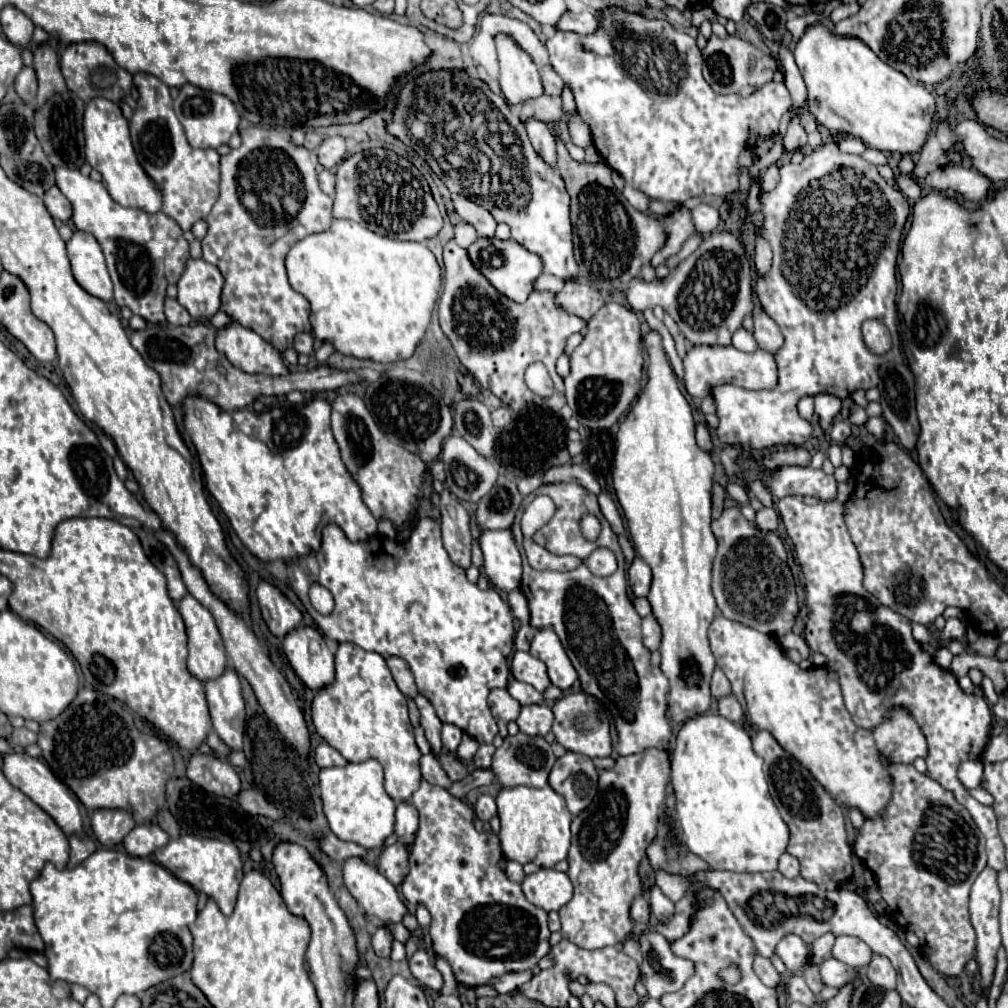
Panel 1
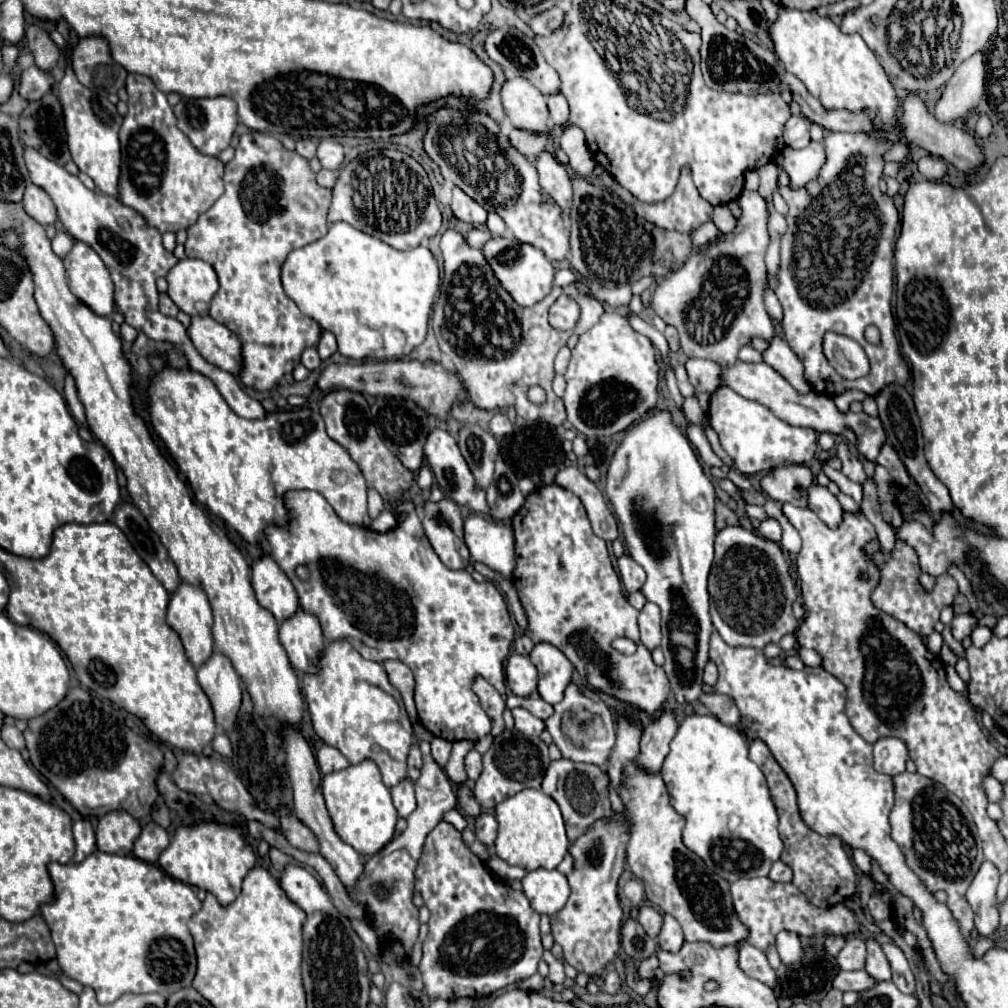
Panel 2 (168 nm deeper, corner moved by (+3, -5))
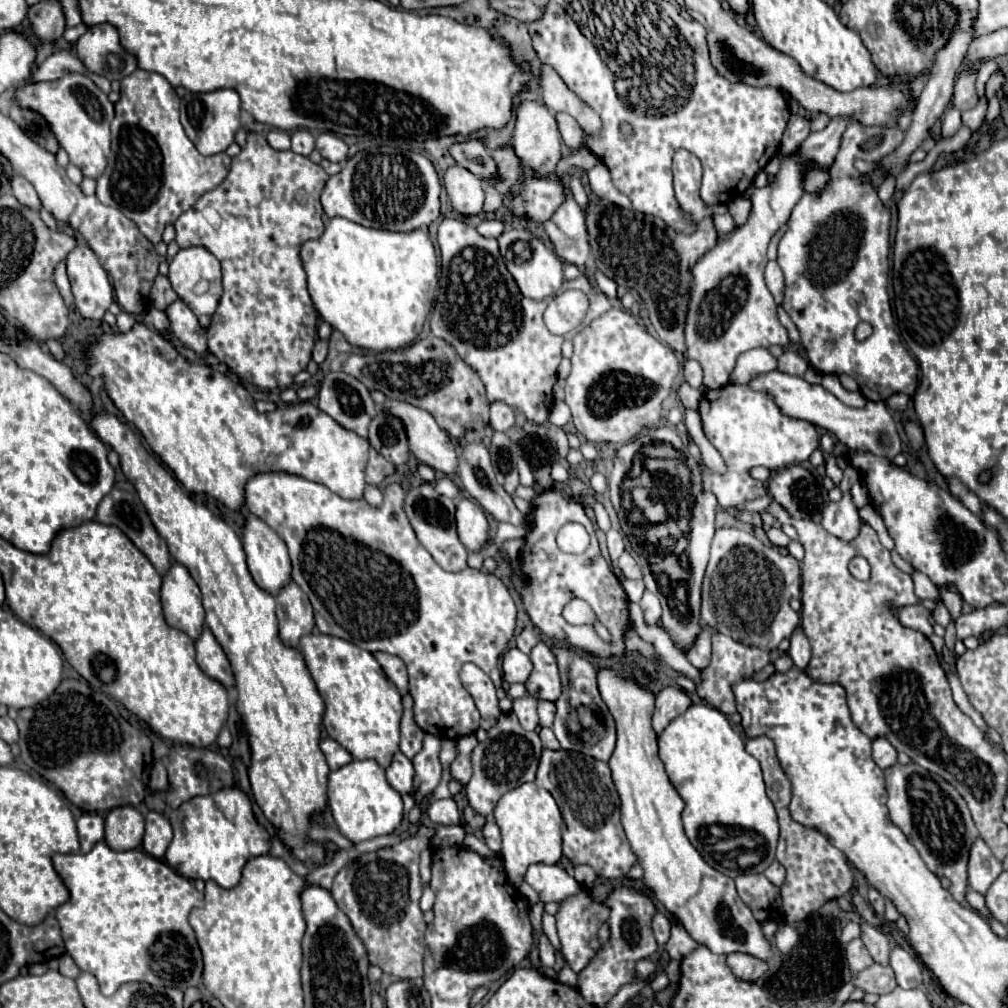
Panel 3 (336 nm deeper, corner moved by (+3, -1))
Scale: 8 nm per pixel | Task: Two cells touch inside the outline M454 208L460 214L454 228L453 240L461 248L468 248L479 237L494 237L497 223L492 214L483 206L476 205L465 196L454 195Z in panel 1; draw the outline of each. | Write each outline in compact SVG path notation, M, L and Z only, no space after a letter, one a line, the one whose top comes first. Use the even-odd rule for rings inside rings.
M454 195L454 208L460 214L460 222L472 224L476 228L479 237L494 237L497 223L492 214L483 206L476 205L472 200L468 200L465 196Z
M456 222L454 228L453 240L457 242L461 248L468 248L470 244L476 242L479 238L476 228L472 224L467 224L463 222Z

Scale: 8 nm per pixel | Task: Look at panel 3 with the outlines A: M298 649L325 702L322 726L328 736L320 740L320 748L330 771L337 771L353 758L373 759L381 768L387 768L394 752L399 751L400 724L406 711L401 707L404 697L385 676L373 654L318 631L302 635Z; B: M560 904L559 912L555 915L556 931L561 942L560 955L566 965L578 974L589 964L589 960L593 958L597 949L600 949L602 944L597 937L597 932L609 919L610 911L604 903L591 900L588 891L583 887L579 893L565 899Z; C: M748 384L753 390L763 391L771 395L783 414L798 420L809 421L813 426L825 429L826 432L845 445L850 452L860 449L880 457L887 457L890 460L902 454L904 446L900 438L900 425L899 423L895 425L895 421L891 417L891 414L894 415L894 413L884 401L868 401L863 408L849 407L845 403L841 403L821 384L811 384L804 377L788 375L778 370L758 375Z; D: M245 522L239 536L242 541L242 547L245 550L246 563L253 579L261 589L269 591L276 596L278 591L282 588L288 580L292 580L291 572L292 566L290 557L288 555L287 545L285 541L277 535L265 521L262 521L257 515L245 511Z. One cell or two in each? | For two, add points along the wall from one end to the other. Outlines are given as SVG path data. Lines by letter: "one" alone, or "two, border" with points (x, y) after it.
A: two, border (327, 736), (336, 740), (353, 757)
B: one
C: one
D: one

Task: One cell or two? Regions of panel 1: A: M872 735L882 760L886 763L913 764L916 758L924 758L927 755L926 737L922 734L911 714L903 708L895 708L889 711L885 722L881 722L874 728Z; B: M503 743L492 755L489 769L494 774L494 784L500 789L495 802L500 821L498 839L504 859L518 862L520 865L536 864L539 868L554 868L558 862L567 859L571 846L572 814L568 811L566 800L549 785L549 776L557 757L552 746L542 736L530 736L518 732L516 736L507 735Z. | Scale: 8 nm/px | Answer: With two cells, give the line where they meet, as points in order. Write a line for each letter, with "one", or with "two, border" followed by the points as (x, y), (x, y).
A: one
B: two, border (548, 785), (542, 787), (516, 785), (500, 788)

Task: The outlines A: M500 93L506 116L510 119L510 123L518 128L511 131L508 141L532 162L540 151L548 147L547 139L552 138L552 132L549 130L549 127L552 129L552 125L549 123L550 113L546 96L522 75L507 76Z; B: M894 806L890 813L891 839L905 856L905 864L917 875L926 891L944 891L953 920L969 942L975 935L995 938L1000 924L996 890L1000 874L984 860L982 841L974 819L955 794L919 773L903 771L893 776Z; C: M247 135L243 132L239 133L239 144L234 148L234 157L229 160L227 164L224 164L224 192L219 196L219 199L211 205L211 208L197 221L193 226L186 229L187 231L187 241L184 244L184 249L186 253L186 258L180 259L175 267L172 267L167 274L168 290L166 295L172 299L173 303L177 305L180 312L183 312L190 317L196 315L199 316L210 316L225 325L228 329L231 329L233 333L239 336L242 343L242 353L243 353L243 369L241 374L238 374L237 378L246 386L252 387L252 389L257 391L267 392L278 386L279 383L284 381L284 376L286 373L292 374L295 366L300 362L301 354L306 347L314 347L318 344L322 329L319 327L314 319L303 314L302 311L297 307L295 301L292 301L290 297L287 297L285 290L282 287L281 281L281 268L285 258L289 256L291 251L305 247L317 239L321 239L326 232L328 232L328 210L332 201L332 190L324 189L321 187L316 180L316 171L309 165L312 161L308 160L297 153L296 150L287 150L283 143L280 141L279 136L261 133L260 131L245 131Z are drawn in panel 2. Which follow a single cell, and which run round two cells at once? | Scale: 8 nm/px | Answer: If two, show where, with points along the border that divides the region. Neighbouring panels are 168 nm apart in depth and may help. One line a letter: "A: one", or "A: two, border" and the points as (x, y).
A: two, border (518, 128), (543, 131), (550, 135)
B: two, border (984, 860), (965, 892), (966, 901), (973, 914), (975, 934)
C: two, border (187, 257), (205, 260), (215, 271), (218, 278), (218, 288), (209, 304), (210, 315)

